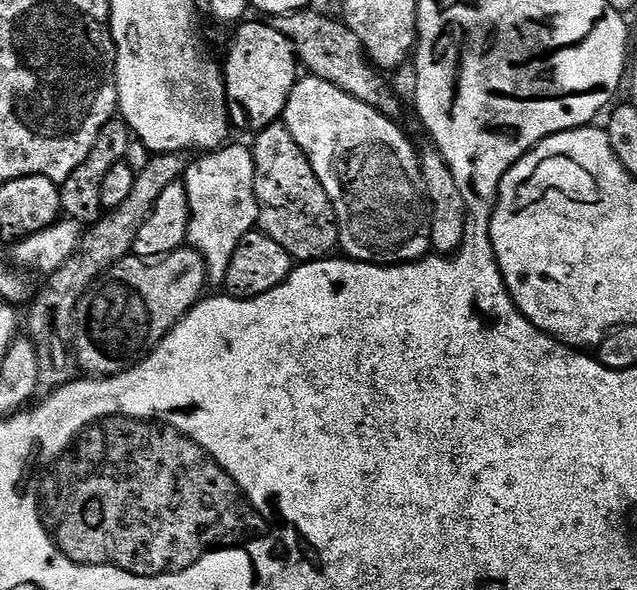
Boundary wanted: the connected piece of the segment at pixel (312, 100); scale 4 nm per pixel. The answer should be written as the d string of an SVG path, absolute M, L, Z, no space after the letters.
M303 76L296 81L293 92L289 92L281 121L305 152L317 180L321 180L321 188L325 188L329 196L335 223L339 226L338 249L350 261L370 262L373 266L401 266L404 262L418 262L428 257L431 216L427 195L423 192L419 156L395 120L349 96L349 92L341 92L341 88L329 84L329 80Z

